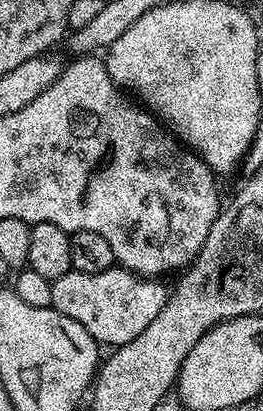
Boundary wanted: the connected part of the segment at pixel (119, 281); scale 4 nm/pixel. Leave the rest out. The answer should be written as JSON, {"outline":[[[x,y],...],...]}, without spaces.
{"outline":[[[119,264],[106,272],[93,274],[71,269],[53,280],[51,307],[62,312],[62,316],[70,316],[70,320],[78,320],[101,347],[115,348],[130,344],[130,340],[134,340],[134,336],[162,312],[170,293],[169,287],[162,283],[154,278],[142,278]]]}

